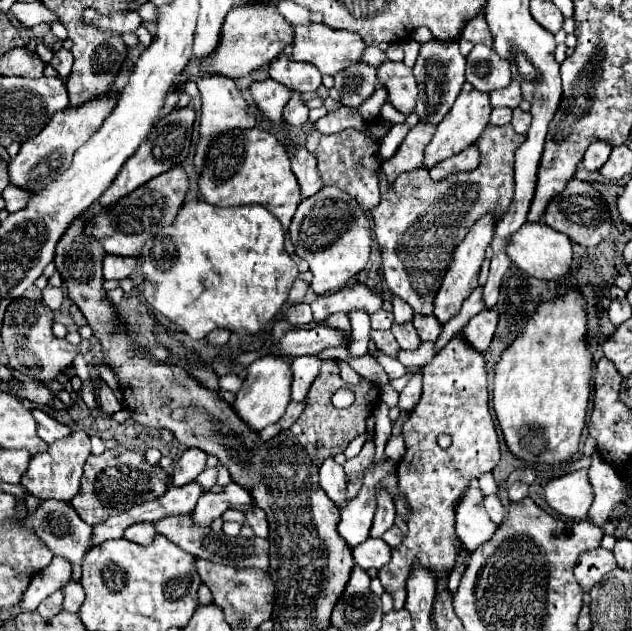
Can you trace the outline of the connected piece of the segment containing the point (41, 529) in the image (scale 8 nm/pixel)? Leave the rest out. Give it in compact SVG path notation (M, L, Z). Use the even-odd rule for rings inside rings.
M55 499L41 501L37 513L33 513L33 515L27 513L25 525L29 525L29 529L33 529L33 531L45 541L45 545L47 545L55 555L69 557L69 561L73 563L73 577L75 577L75 581L79 581L79 579L81 579L81 559L83 559L85 551L87 551L89 545L91 545L93 527L87 525L87 523L75 513L75 509L73 509L69 503L55 501ZM73 549L79 549L79 555L77 555ZM73 555L77 555L77 557L73 557Z

